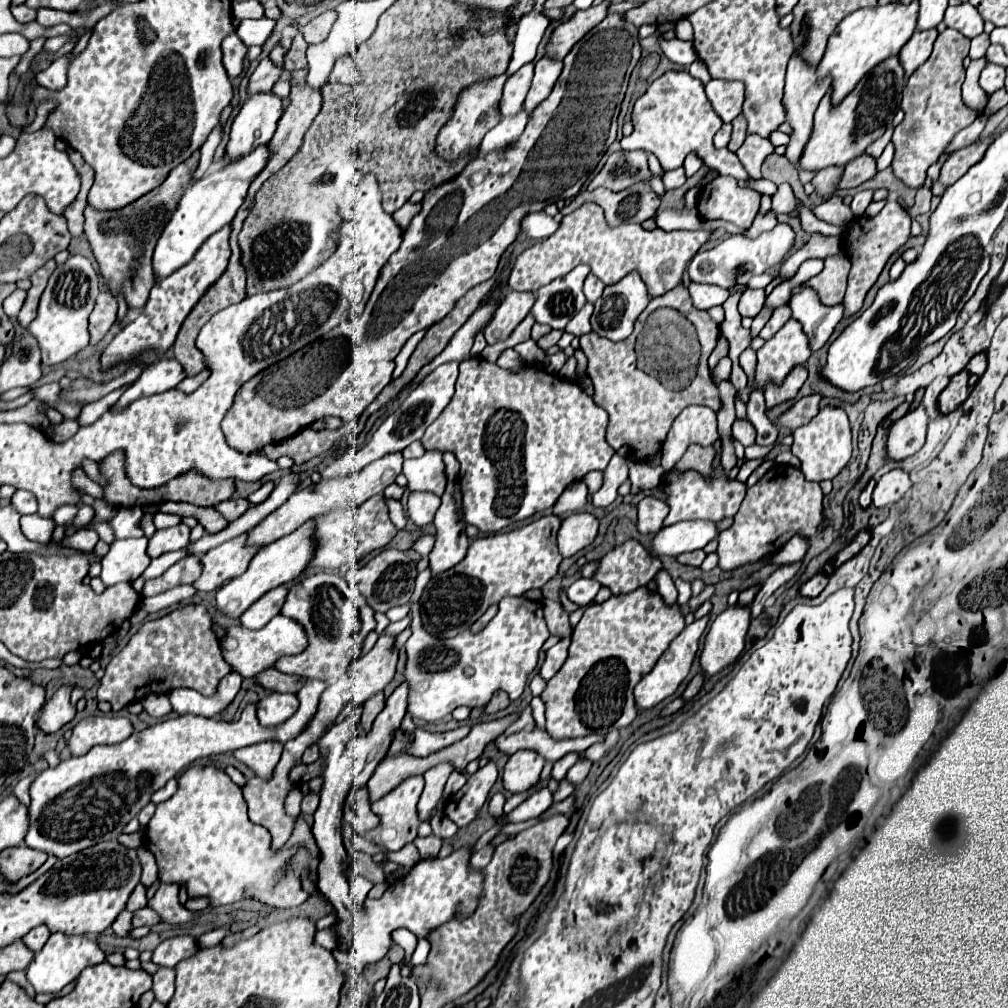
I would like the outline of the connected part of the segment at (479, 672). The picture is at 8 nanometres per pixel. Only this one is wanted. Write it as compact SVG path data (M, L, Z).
M524 596L521 597L506 597L500 602L500 610L498 614L490 620L490 624L478 632L472 634L470 630L458 632L452 638L438 638L428 634L422 624L420 618L412 618L412 636L406 642L406 672L404 672L404 680L408 684L408 708L406 712L412 718L420 718L424 722L438 722L444 716L452 714L454 708L458 706L486 706L490 702L490 698L498 692L504 690L510 700L516 700L528 680L528 674L536 668L538 664L538 654L542 644L548 640L550 632L546 626L546 620L543 616L542 604L539 601L528 600Z

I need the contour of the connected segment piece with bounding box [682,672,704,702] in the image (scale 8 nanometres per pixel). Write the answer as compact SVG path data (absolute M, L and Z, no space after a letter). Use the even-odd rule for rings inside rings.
M698 672L692 680L690 680L690 684L688 684L688 688L684 690L684 694L682 694L682 700L684 702L688 702L688 700L692 700L698 692L700 692L700 688L702 688L702 684L704 684L704 676L702 676L702 672Z

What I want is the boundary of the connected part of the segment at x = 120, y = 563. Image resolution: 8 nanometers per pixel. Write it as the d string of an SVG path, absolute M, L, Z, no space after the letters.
M128 538L114 540L108 554L102 558L102 582L106 586L114 586L118 582L134 582L150 564L150 556L146 554L148 538Z

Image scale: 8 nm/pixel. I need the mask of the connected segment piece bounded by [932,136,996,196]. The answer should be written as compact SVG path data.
M988 136L988 138L978 138L976 142L972 142L966 148L960 148L956 152L952 152L946 162L942 164L942 172L940 178L932 184L932 194L934 196L942 196L944 190L948 186L952 186L956 180L960 180L974 164L978 164L984 158L984 152L988 150L988 146L992 144L996 136Z

